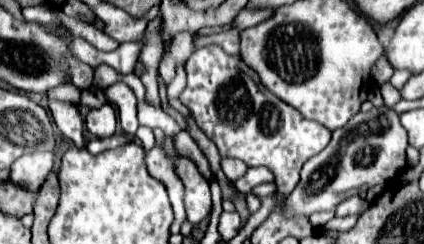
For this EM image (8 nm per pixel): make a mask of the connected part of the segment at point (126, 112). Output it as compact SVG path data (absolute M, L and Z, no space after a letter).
M113 84L113 86L105 88L103 92L105 92L107 100L117 106L117 110L119 110L119 122L121 122L121 128L125 130L125 134L133 136L135 130L139 128L137 98L135 98L133 90L127 84Z

